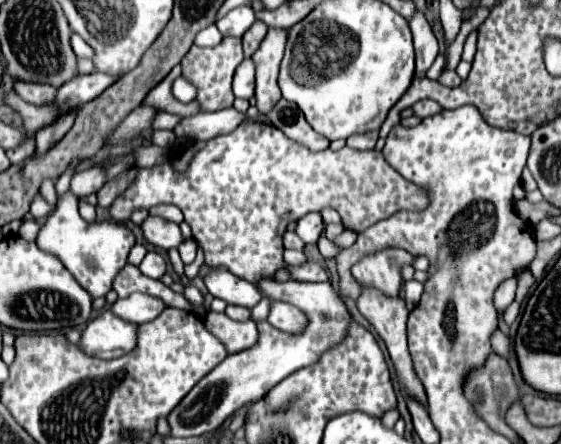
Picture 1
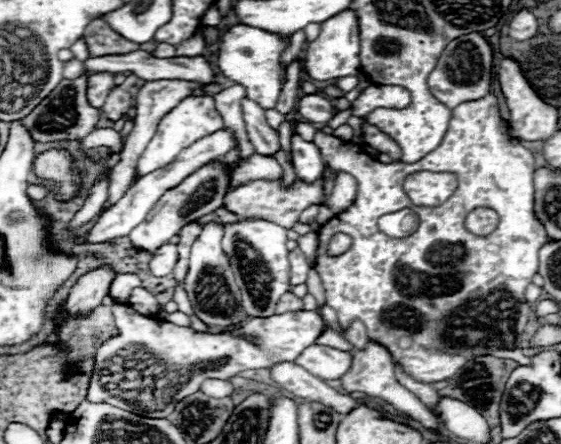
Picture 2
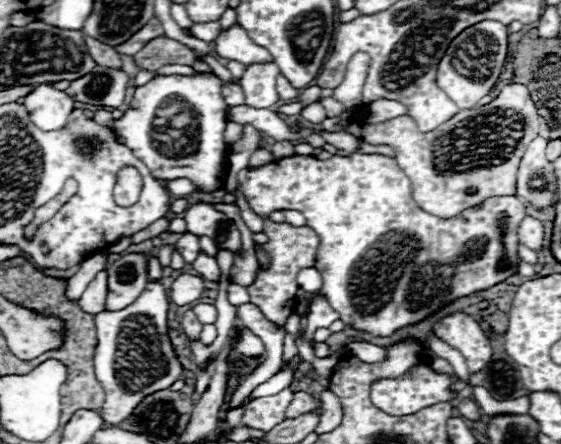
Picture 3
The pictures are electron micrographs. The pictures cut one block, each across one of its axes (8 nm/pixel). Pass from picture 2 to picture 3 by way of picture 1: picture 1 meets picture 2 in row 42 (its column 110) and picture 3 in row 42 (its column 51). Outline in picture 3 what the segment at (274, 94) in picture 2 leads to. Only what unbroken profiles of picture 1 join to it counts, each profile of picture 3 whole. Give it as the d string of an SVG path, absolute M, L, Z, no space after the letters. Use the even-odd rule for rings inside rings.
M234 26L232 30L220 32L214 40L214 52L228 60L238 60L242 64L254 64L254 62L270 62L272 56L266 52L266 48L254 44L248 40L246 32L240 26Z

